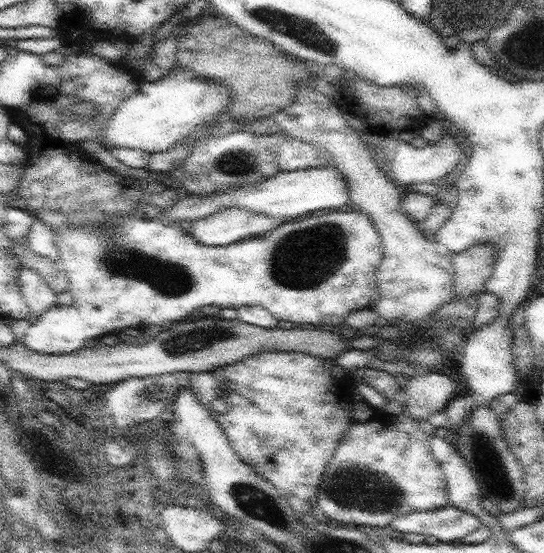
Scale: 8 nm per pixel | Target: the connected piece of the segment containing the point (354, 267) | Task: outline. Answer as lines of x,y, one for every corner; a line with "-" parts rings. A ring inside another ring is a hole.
336,211
330,215
318,215
318,217
308,217
308,219
294,219
290,223
280,225
276,231
270,231
268,235
244,240
243,242
232,243
222,247
208,247
194,239
189,233
184,233
179,223
168,224
160,219
118,219
114,223
114,233
106,235
98,229
72,229
66,224
53,231
54,241
58,249
60,257
59,263
61,268
69,278
70,291
74,297
74,302
70,306
48,308
40,317
32,320
29,330
22,336
24,346
28,350
36,351
40,354
47,355
66,355
81,351
86,345
86,341
90,339
98,339
108,334
118,334
122,329
128,327
140,328
145,327
148,323
152,325
164,325
170,321
176,321
189,317
194,309
207,305
217,305
221,309
232,308
238,309
242,306
261,305
269,309
279,321
291,321
292,323
312,323
312,325
340,325
351,313
359,309
374,308
380,299
378,291
378,283
376,283
376,270
380,266
383,259
383,243
381,237
372,223
372,219
364,213
358,211

